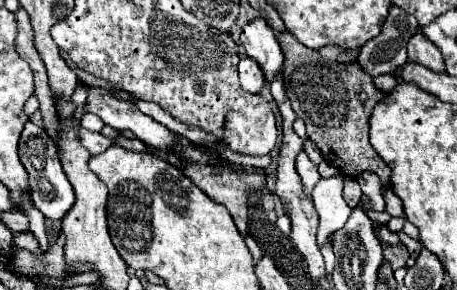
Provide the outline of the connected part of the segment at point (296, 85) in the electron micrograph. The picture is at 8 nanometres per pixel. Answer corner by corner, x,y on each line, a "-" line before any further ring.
276,33
276,41
284,53
282,75
286,97
290,99
296,117
304,119
308,139
318,145
324,161
336,165
342,175
356,177
364,171
376,173
384,181
380,189
380,193
384,193
390,187
390,171
384,161
376,157
376,151
368,141
368,117
384,93
372,85
372,77
364,73
358,63
342,65
326,61
318,51
300,45
290,33

